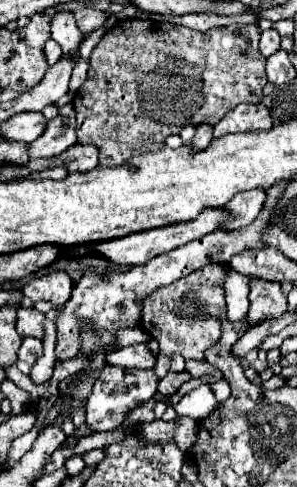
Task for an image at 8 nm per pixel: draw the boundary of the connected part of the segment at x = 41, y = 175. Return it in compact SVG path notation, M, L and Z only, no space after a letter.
M54 167L54 169L46 169L46 171L34 171L28 175L28 179L64 179L68 173L62 167Z

